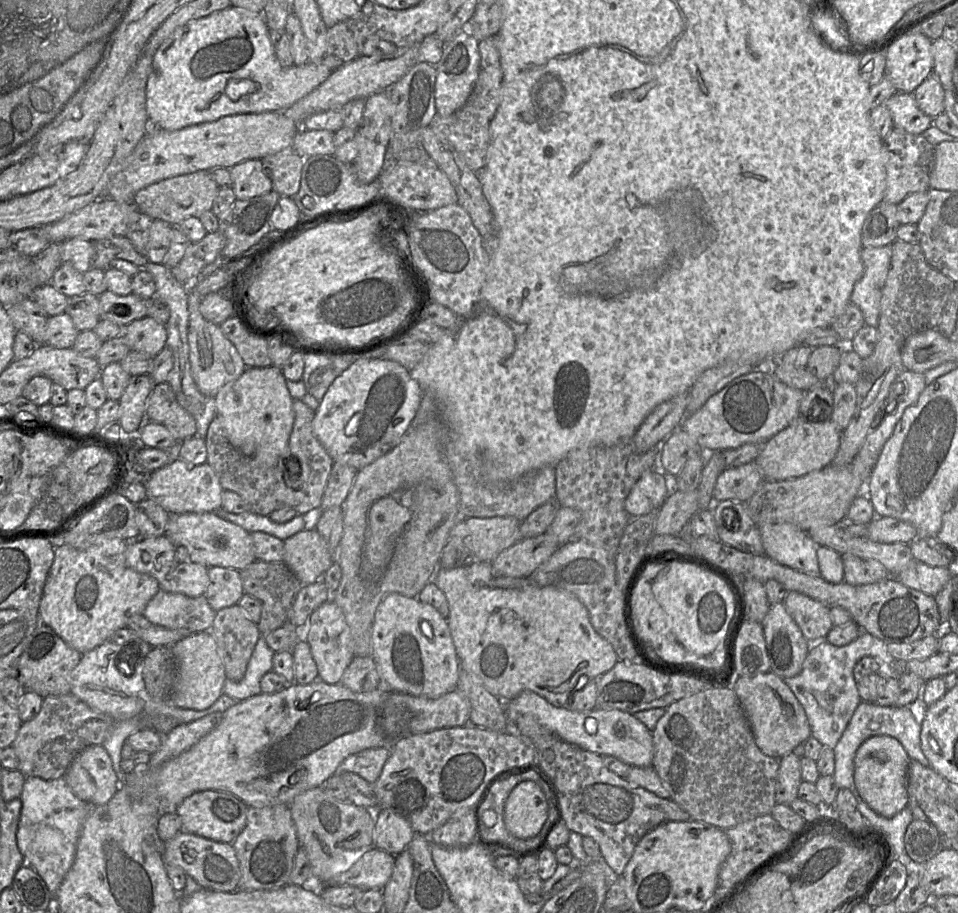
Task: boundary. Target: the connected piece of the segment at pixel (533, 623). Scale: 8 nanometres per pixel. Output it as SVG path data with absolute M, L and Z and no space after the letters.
M472 561L468 565L452 569L438 568L432 582L444 592L449 604L450 612L447 623L460 660L460 668L476 677L490 693L503 701L510 701L521 692L530 690L541 695L556 707L567 706L571 694L581 688L583 681L598 679L618 662L618 656L613 646L594 629L585 605L568 591L554 586L538 586L529 577L497 577L492 572L491 562L488 561Z

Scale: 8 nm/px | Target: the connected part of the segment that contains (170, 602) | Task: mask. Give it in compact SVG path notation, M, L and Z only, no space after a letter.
M160 589L148 602L142 615L152 624L188 633L209 632L216 612L205 595L188 597Z

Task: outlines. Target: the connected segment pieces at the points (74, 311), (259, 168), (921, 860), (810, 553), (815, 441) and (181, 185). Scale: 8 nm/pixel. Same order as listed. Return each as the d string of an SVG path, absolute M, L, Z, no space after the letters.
M87 292L68 297L65 313L71 317L79 332L93 330L101 320L99 298Z
M262 159L243 161L229 170L232 190L237 200L247 200L273 190Z
M913 819L904 835L907 855L916 865L923 865L942 848L942 835L929 820Z
M769 523L759 527L765 555L799 572L820 576L817 548L820 546L791 523Z
M798 416L787 427L762 443L754 460L765 480L797 478L831 464L840 445L842 431L829 419L810 421Z
M201 170L151 184L135 194L133 203L139 211L153 220L178 225L189 217L200 218L203 213L211 210L219 189L220 187L213 180L210 172Z

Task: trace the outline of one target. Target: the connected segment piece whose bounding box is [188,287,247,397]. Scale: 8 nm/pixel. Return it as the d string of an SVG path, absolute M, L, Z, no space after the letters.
M188 287L189 359L192 377L199 391L204 395L215 397L224 385L239 378L247 367L235 346L222 333L220 326L202 316L200 312L202 298L195 290Z

